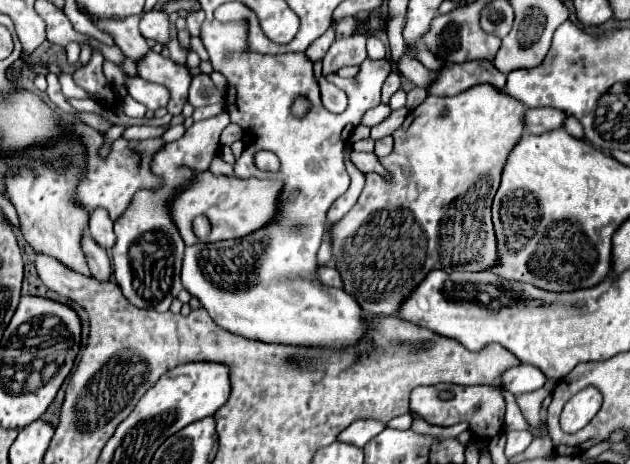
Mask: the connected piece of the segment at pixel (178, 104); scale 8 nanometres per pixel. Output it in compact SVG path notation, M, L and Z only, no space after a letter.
M151 50L143 60L137 62L137 70L143 80L163 84L171 92L171 100L167 106L169 114L173 116L181 114L183 104L187 102L187 92L191 84L189 68Z

